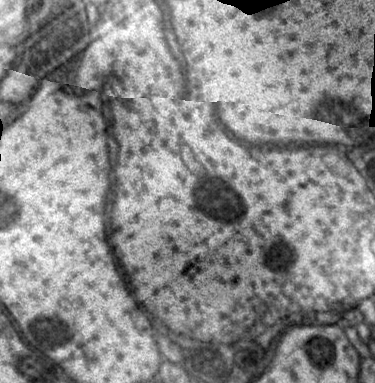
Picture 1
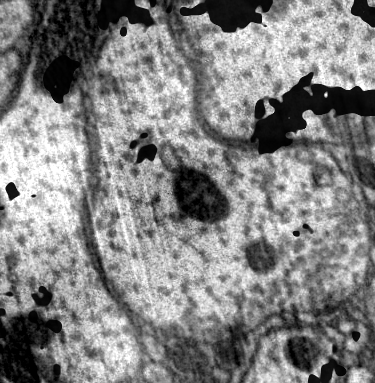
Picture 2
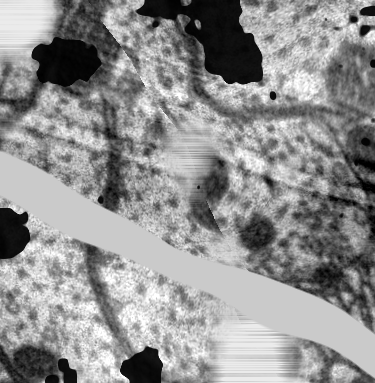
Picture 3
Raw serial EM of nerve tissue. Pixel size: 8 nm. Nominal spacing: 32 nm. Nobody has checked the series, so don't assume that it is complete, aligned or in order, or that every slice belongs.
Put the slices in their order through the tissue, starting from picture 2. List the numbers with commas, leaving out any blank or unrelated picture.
2, 3, 1

